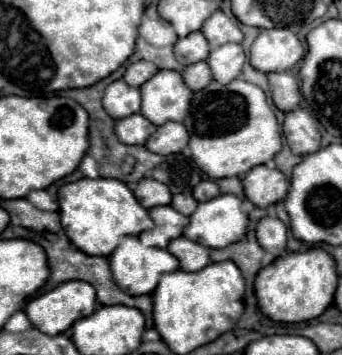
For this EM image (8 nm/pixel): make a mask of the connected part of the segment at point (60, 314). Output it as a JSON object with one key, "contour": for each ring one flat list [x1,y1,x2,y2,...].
{"contour":[[73,279,33,297,23,311,33,327,47,335,59,335,71,329,77,319,95,311,95,291,93,285]]}

